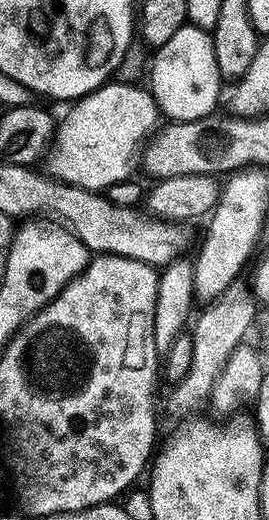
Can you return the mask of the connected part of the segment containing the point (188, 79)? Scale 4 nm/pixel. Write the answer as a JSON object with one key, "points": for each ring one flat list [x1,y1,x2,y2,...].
{"points":[[185,24,153,54,156,55,152,58,150,93,165,119,172,122,196,121,216,110,222,79,218,72,218,60,214,60,214,44,209,31]]}

